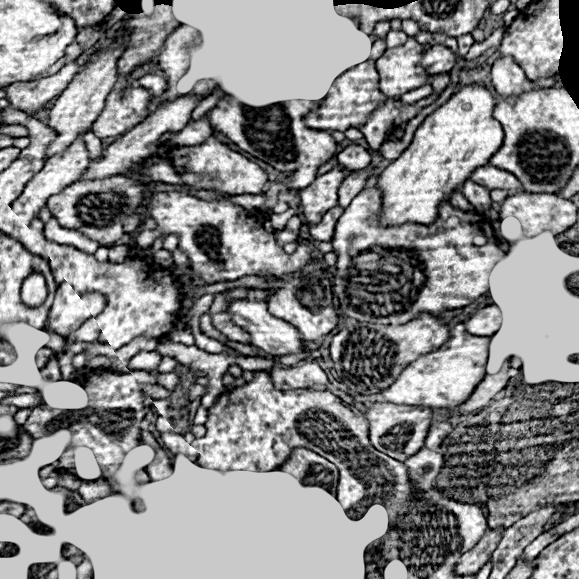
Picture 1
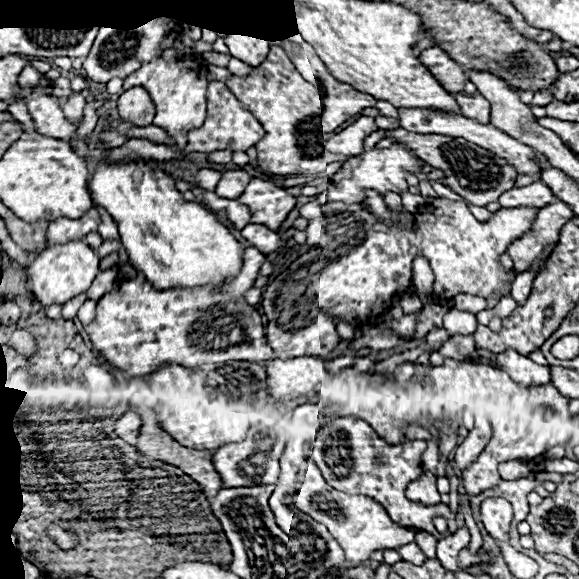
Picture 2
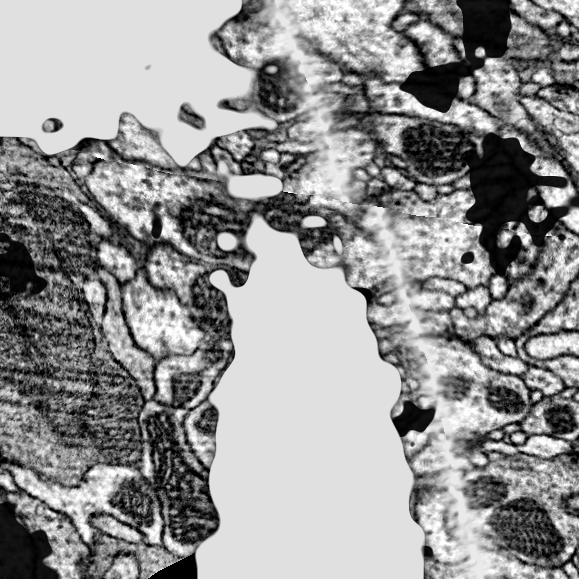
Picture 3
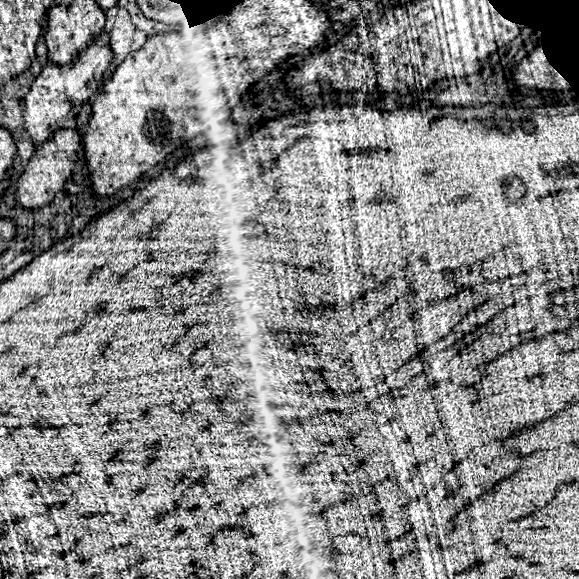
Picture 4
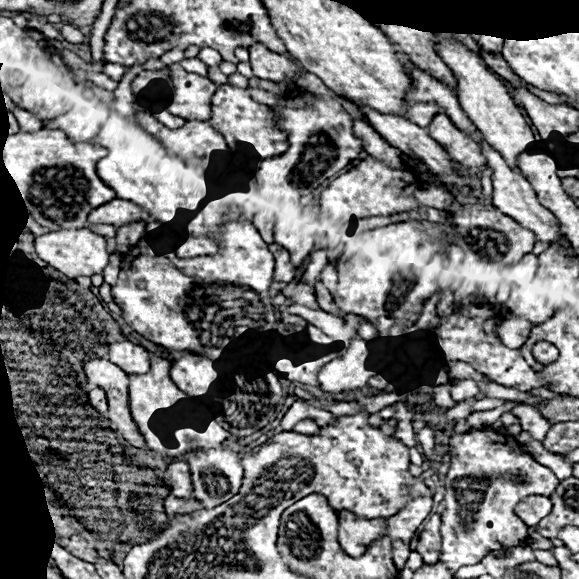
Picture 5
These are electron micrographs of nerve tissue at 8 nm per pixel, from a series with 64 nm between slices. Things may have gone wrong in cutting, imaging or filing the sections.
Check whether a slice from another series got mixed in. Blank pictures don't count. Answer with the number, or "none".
4

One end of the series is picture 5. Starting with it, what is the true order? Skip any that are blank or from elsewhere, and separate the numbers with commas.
5, 1, 3, 2

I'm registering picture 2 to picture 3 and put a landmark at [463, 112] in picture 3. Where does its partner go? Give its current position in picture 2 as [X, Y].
[484, 131]

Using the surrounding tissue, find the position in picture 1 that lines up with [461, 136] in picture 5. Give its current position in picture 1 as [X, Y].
[120, 112]

